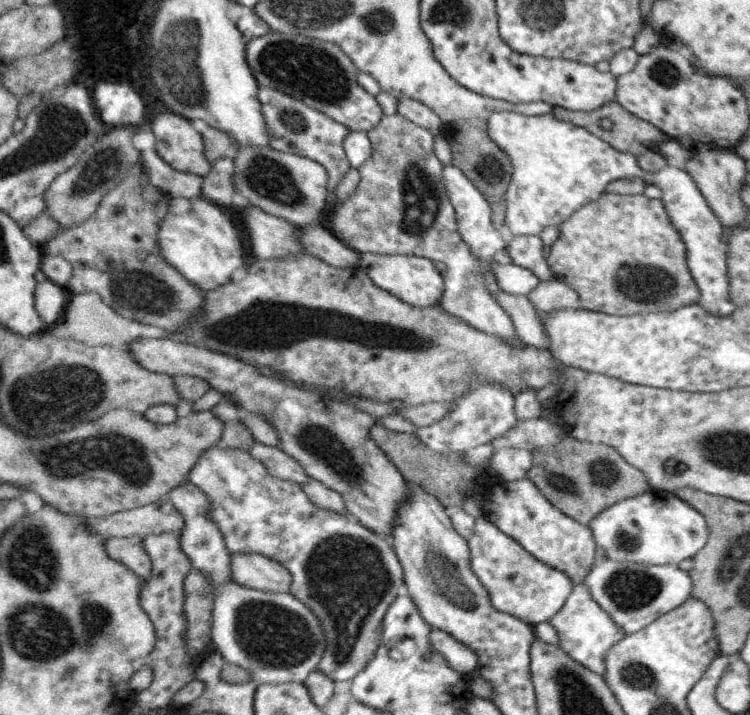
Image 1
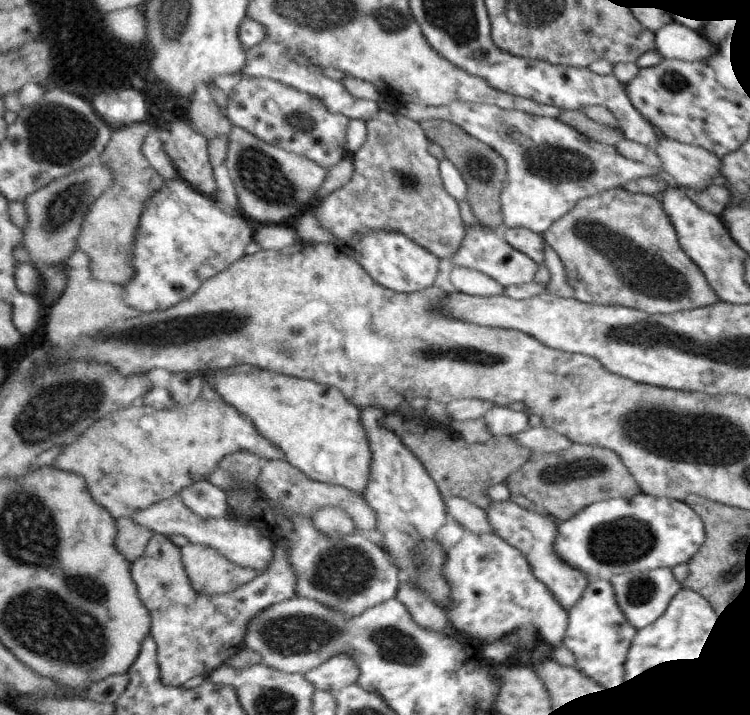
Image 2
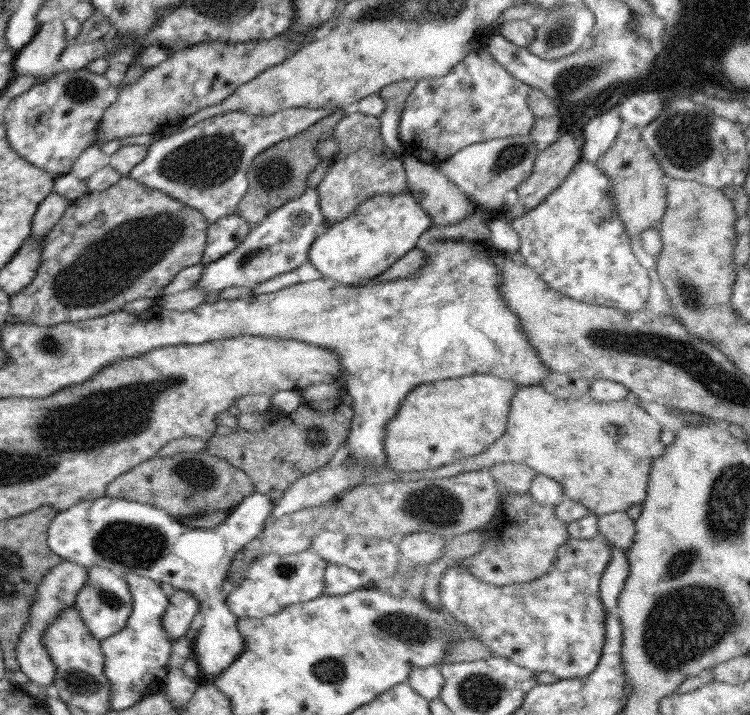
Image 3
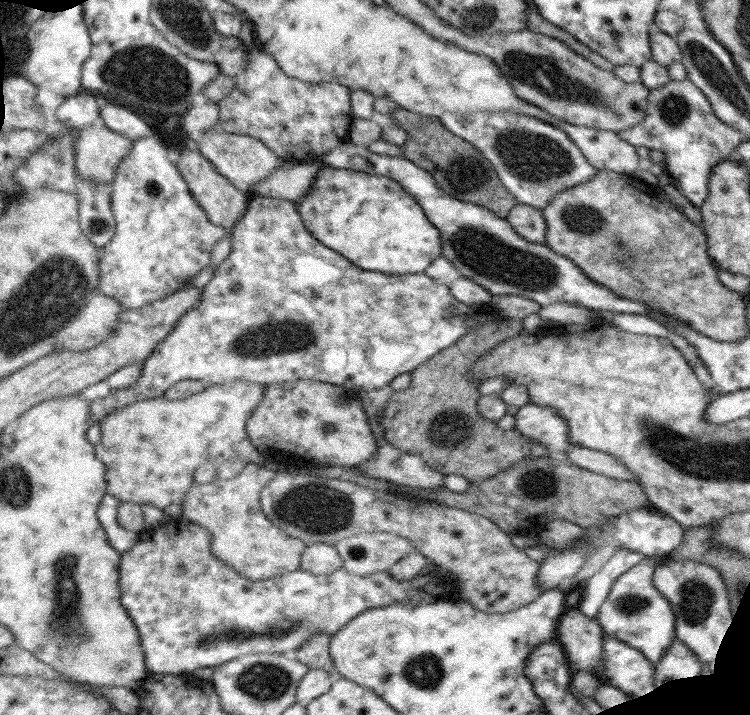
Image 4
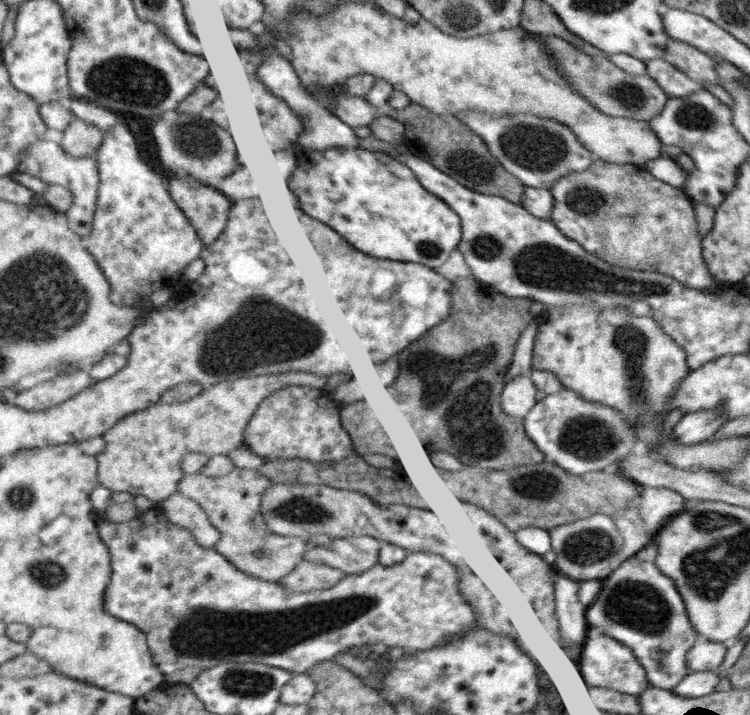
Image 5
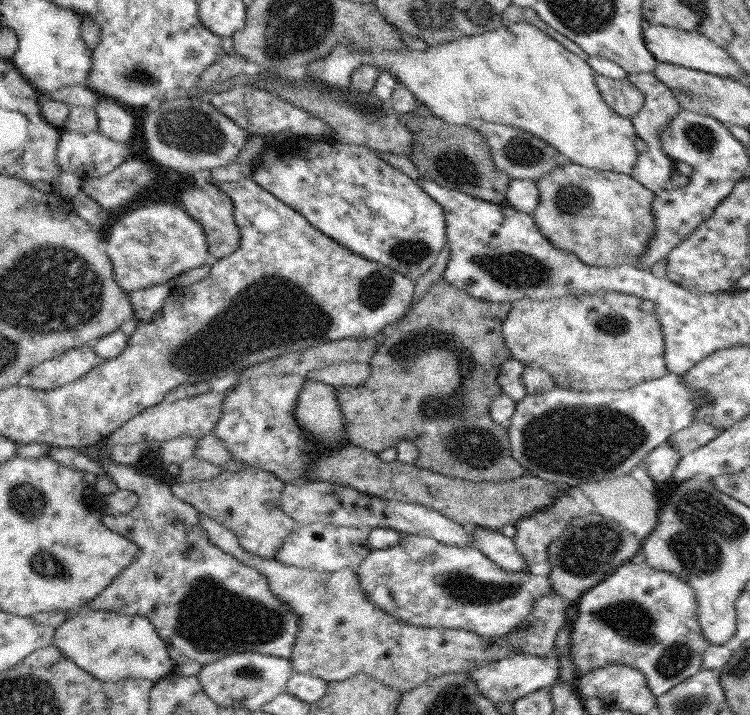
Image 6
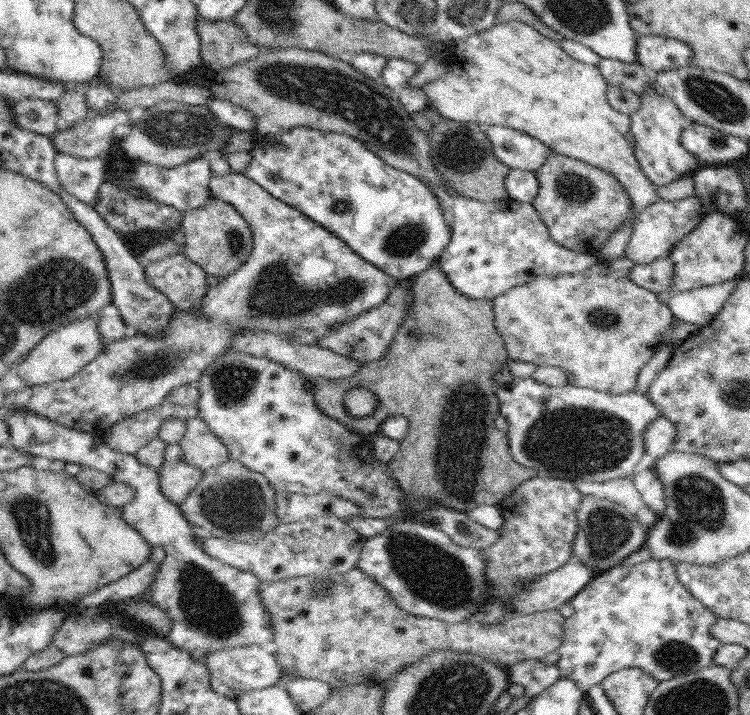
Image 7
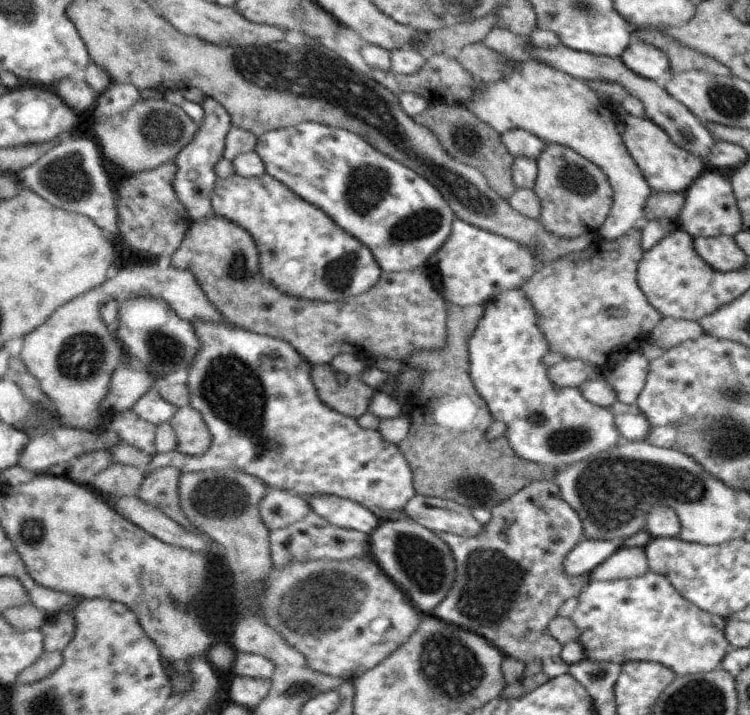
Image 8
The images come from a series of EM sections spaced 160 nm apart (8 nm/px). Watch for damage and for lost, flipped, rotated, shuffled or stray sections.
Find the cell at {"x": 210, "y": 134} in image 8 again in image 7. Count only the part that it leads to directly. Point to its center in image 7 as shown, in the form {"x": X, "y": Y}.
{"x": 188, "y": 187}

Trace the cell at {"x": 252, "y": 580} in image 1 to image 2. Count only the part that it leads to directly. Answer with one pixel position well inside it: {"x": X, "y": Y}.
{"x": 244, "y": 544}

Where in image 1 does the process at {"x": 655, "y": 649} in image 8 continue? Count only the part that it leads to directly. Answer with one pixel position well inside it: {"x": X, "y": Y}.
{"x": 634, "y": 595}

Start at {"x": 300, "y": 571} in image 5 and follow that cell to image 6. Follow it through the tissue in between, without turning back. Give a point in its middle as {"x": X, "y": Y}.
{"x": 345, "y": 634}

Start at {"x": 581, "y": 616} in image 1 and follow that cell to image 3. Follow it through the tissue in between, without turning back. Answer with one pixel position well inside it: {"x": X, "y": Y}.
{"x": 137, "y": 661}

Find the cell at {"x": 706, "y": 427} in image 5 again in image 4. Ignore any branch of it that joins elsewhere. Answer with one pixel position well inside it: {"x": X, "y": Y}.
{"x": 747, "y": 403}

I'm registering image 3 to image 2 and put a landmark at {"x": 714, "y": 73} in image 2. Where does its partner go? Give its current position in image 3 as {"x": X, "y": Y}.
{"x": 35, "y": 73}

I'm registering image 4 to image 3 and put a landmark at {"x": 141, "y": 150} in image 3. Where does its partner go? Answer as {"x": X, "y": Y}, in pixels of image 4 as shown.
{"x": 608, "y": 150}

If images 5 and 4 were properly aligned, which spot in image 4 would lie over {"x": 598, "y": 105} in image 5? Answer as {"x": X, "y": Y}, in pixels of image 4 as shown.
{"x": 586, "y": 111}

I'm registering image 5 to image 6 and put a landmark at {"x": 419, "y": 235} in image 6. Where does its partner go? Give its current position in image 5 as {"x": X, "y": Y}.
{"x": 431, "y": 229}

